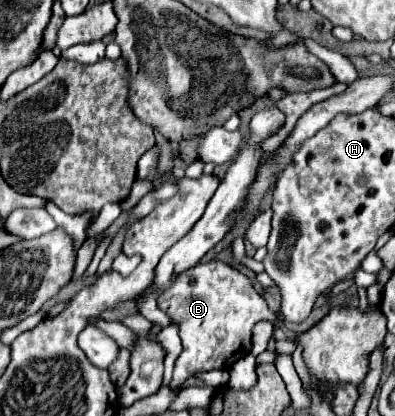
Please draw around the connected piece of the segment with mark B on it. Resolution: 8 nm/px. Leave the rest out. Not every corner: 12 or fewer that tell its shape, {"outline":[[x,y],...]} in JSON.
{"outline":[[220,260],[182,272],[158,306],[184,346],[172,388],[224,370],[276,320]]}

